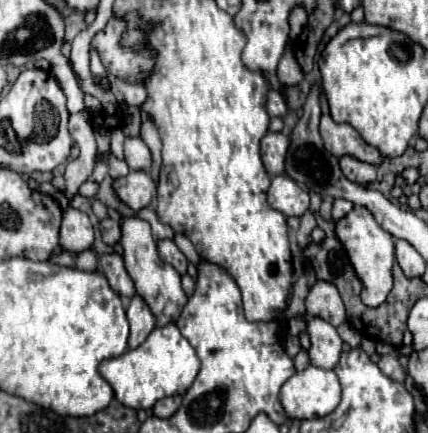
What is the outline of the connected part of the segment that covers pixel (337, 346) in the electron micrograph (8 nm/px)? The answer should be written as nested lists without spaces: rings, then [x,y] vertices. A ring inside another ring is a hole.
[[[311,317],[307,321],[307,333],[311,339],[311,349],[309,349],[311,363],[315,367],[333,369],[335,363],[339,361],[341,347],[343,347],[337,329],[319,317]]]

